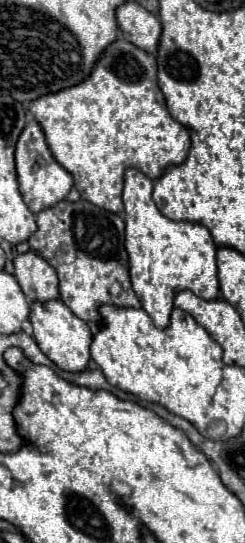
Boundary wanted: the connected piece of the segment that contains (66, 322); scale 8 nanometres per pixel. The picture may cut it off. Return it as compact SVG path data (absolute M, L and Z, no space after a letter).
M51 300L51 302L33 302L31 304L31 324L33 324L33 338L47 354L49 360L53 360L61 370L67 372L83 372L89 368L89 348L93 342L93 332L87 322L77 318L61 300Z

